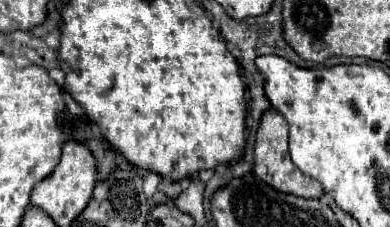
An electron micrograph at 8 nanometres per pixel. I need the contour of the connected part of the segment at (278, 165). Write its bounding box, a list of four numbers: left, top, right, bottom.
[254,108,324,198]

